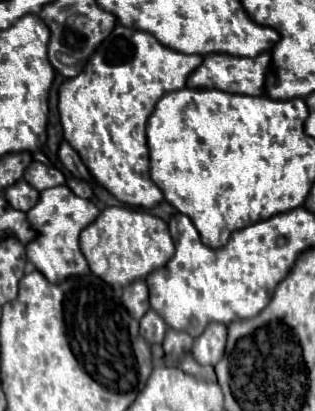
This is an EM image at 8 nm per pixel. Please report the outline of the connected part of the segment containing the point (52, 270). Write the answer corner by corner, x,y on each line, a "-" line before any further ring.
58,185
52,189
46,189
40,193
40,201
36,207
28,211
28,221
36,229
38,237
26,245
28,261
42,273
50,283
62,283
66,277
74,275
86,275
90,273
90,267
86,263
86,257
80,251
78,237
82,229
86,229
94,219
100,215
100,209
90,201
76,197
66,185

